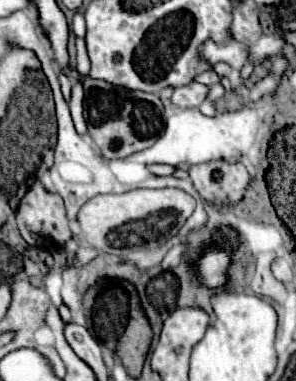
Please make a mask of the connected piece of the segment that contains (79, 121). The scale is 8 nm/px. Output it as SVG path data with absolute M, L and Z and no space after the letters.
M77 81L71 89L71 98L68 102L74 126L79 134L87 134L88 123L83 114L84 89L81 82Z

